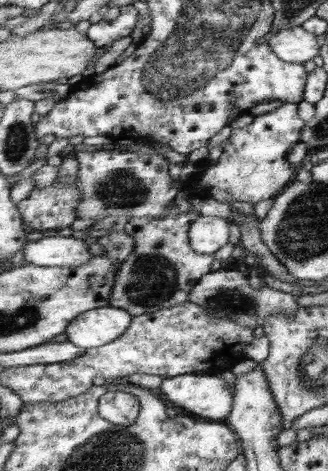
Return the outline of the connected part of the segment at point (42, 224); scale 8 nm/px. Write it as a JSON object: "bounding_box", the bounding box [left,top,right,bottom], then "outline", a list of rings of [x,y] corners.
{"bounding_box":[16,153,83,233],"outline":[[[75,153],[65,155],[61,165],[58,167],[59,178],[53,182],[53,186],[41,190],[33,189],[27,199],[16,204],[19,206],[23,221],[33,231],[42,233],[51,230],[59,231],[70,227],[75,220],[79,219],[77,205],[83,201],[83,194],[79,192],[78,185],[79,168],[79,159],[77,159]]]}

